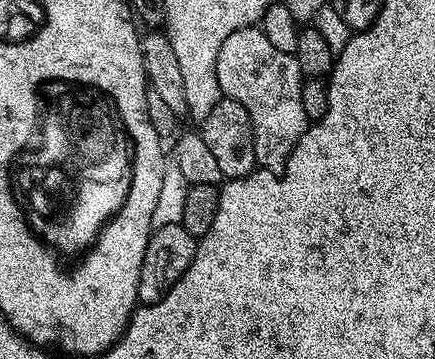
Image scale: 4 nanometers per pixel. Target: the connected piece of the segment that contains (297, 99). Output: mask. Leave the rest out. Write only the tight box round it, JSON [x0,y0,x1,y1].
[217,25,309,168]

